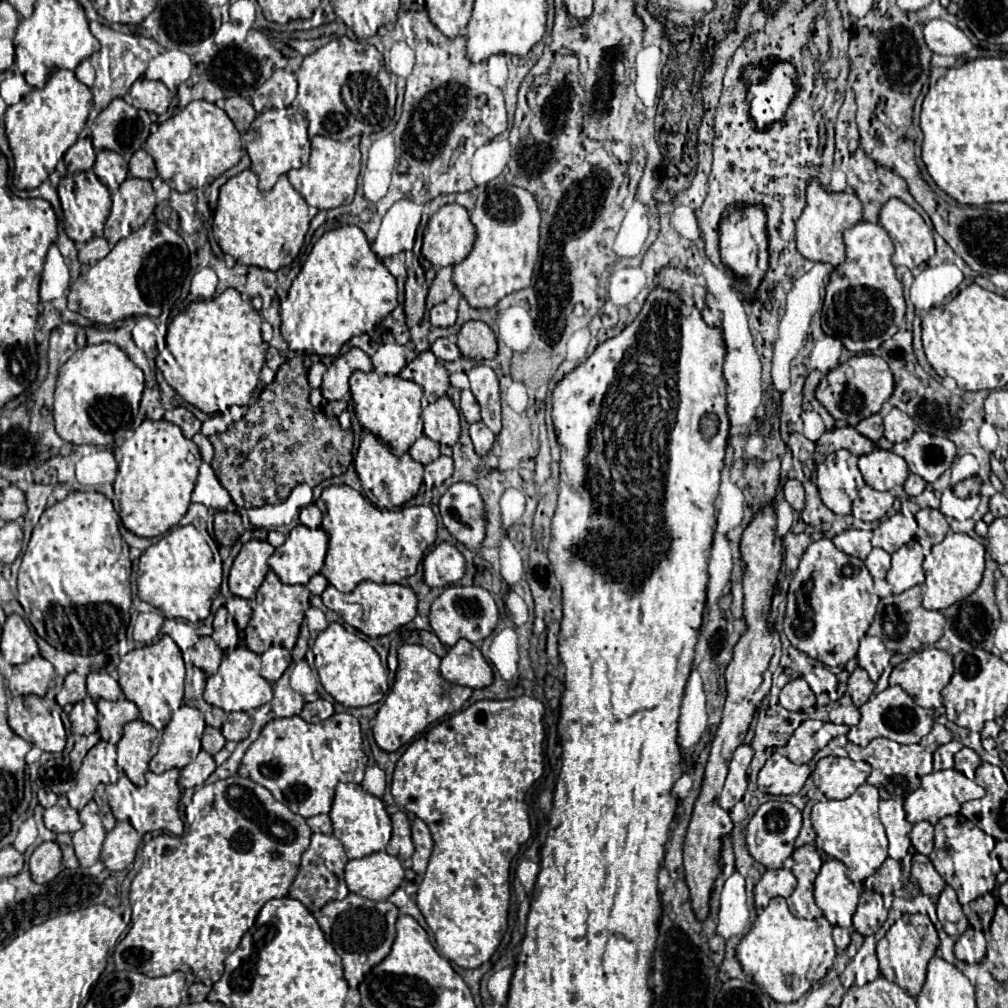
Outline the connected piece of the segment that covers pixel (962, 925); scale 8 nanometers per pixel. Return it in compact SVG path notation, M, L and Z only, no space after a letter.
M946 886L942 890L940 900L936 904L936 910L938 910L938 920L942 922L942 926L944 926L944 930L946 930L948 936L958 938L968 928L968 920L962 914L962 906L956 900L956 892L950 886Z

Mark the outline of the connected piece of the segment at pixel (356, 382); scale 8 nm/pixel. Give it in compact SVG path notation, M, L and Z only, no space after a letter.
M356 370L350 376L350 394L354 402L354 412L358 422L378 436L384 444L390 446L390 452L402 456L408 448L424 435L423 421L420 418L422 408L422 388L412 380L402 380L400 376L384 376L378 372L360 372Z

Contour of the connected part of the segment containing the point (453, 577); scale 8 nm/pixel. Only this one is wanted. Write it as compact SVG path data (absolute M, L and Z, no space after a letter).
M448 542L432 548L424 562L424 582L430 588L442 588L456 584L464 576L464 556Z

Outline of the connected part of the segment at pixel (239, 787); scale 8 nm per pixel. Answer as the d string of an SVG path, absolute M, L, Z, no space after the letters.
M232 776L232 778L226 778L226 780L220 780L220 782L214 782L214 784L208 784L208 786L202 786L200 790L194 792L192 796L192 802L186 806L186 830L182 836L154 836L150 842L144 844L144 852L142 852L142 868L140 872L134 876L132 880L132 886L130 886L130 906L132 906L132 926L130 926L130 932L126 934L124 940L120 940L114 948L114 964L116 964L116 970L132 970L132 972L140 972L148 978L158 978L158 976L166 976L166 974L172 974L176 970L184 972L186 974L186 982L188 984L194 984L194 982L202 982L206 986L212 986L214 982L220 980L222 972L224 972L224 960L226 956L230 956L242 936L248 932L248 928L254 924L260 908L272 900L272 898L284 898L288 896L288 888L298 872L298 866L300 866L300 858L302 854L308 850L308 844L310 844L310 834L312 830L308 828L306 820L298 814L294 814L286 804L274 800L274 796L264 788L264 786L258 786L256 782L252 782L250 778L240 778L240 776Z

